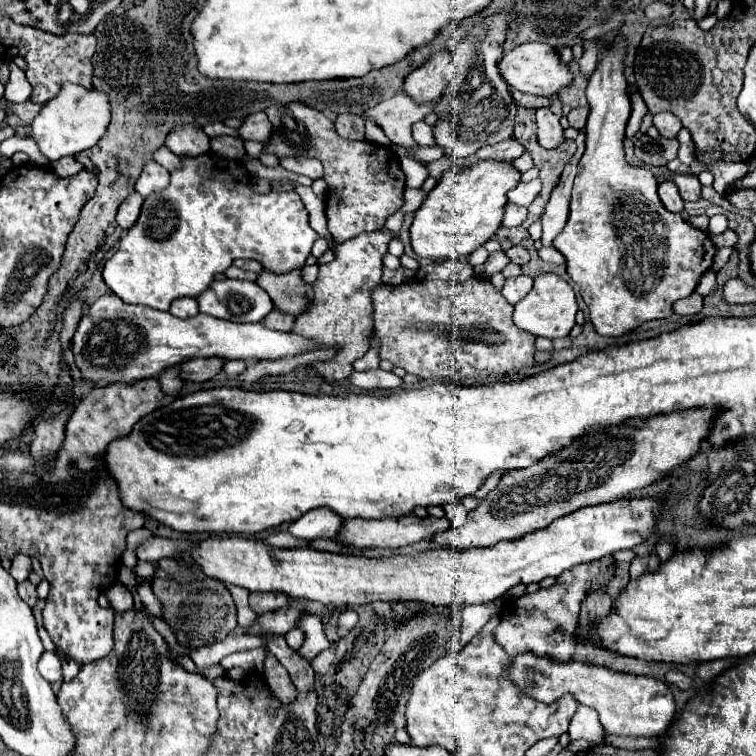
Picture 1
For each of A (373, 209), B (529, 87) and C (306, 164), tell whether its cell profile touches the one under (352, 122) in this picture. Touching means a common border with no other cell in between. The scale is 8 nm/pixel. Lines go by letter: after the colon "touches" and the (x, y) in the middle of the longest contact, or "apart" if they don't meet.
A: touches (344, 137)
B: apart
C: apart

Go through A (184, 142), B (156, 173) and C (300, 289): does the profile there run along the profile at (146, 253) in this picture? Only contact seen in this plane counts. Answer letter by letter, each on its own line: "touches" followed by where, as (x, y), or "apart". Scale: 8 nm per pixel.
A: touches (195, 155)
B: touches (160, 189)
C: touches (281, 274)

